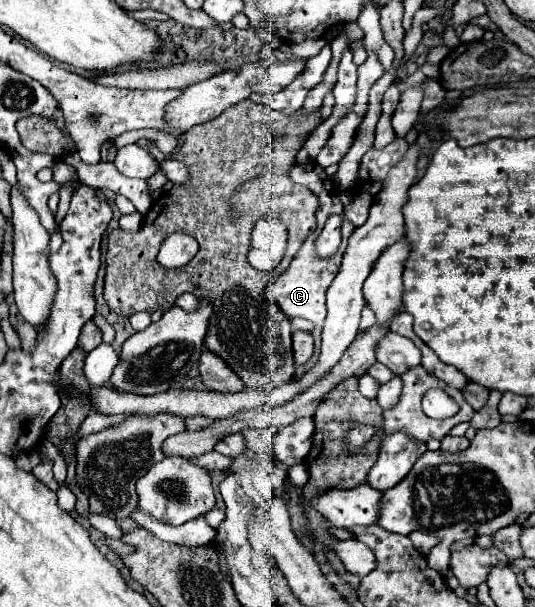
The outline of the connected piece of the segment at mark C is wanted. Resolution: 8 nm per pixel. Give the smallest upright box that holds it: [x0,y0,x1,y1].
[267,223,353,329]

